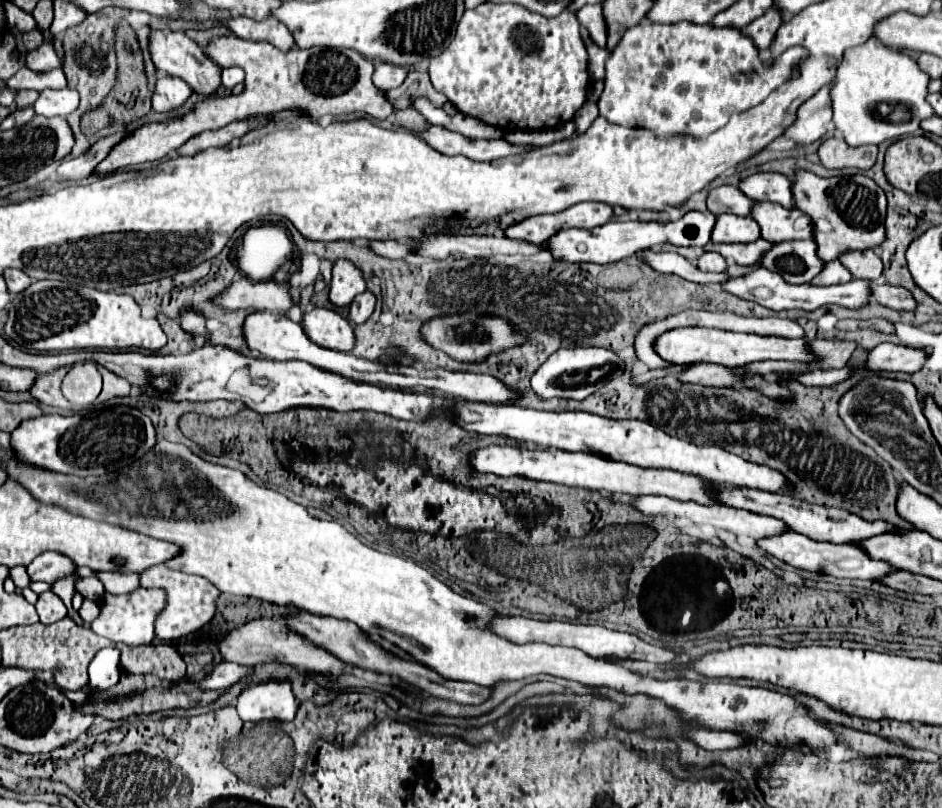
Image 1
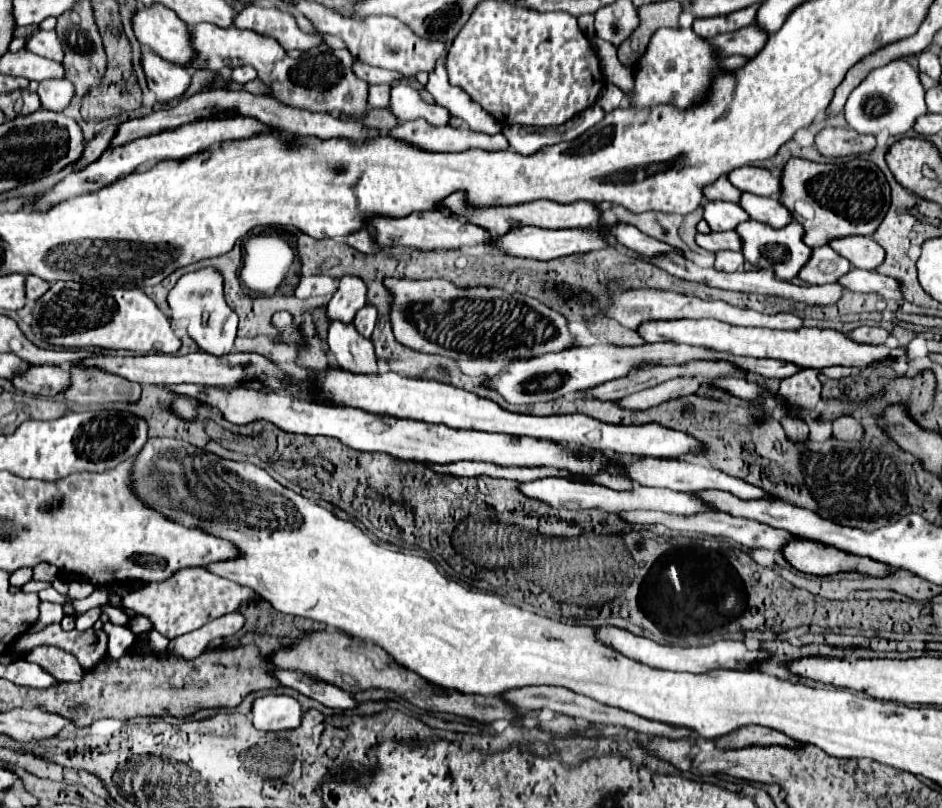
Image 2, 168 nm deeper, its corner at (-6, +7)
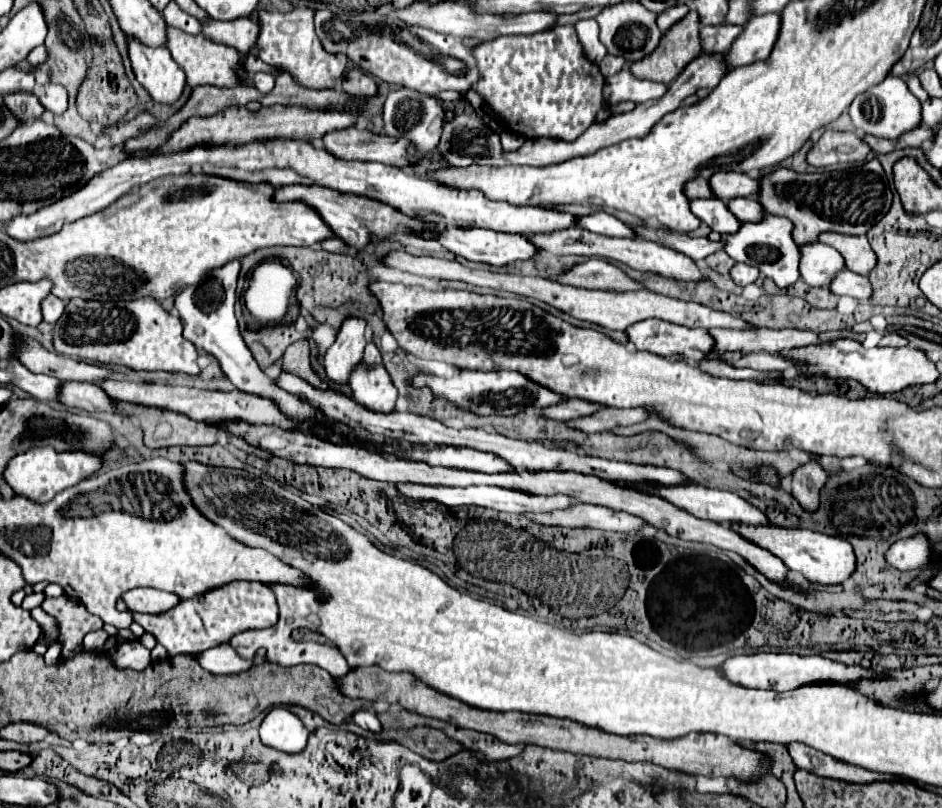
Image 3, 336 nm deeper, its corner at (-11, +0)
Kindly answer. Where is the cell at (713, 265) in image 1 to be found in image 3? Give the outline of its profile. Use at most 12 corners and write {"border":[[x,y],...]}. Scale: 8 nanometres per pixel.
{"border":[[736,263],[730,275],[744,287],[760,277],[760,271],[746,263]]}

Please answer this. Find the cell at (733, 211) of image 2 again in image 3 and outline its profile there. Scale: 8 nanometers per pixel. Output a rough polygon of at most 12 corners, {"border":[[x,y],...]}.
{"border":[[692,199],[690,209],[722,237],[742,225],[720,199]]}

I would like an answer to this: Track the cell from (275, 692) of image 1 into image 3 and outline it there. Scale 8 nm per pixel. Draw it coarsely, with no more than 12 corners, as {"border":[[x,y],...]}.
{"border":[[274,707],[260,725],[260,739],[296,753],[308,729],[286,707]]}

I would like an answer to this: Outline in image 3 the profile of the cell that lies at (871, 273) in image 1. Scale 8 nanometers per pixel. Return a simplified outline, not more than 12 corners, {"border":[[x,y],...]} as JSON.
{"border":[[822,233],[854,273],[868,275],[878,263],[866,237]]}

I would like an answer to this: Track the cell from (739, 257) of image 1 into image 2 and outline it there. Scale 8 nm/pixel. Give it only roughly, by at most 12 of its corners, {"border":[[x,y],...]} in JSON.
{"border":[[737,232],[697,234],[695,242],[709,250],[741,250]]}

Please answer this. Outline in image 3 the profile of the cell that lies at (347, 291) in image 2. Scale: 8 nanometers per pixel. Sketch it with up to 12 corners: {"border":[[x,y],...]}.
{"border":[[362,317],[342,321],[322,359],[328,379],[348,383],[366,345]]}

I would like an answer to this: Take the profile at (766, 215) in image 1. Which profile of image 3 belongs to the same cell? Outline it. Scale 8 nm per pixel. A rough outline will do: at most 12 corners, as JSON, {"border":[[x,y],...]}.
{"border":[[730,199],[728,209],[740,221],[758,223],[764,207],[758,199]]}

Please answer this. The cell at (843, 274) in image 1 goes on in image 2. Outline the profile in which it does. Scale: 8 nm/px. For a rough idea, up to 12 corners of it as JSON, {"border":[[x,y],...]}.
{"border":[[831,246],[813,248],[797,276],[803,282],[837,282],[849,270],[847,258]]}

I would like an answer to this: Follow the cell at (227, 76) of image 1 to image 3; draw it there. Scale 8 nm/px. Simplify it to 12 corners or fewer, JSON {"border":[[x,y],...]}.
{"border":[[256,73],[252,77],[260,93],[270,93],[274,75]]}

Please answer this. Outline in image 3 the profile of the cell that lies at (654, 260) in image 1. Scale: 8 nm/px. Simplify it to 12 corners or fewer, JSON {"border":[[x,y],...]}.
{"border":[[606,211],[578,217],[578,225],[606,237],[636,237]]}

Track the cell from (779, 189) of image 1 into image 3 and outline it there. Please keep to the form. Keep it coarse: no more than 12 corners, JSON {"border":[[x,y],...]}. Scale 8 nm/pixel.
{"border":[[720,171],[710,177],[722,201],[760,197],[760,181],[750,175]]}

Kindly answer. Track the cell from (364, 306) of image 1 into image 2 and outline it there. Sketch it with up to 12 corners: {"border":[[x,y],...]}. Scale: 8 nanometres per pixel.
{"border":[[367,304],[353,324],[361,336],[371,338],[377,310]]}

